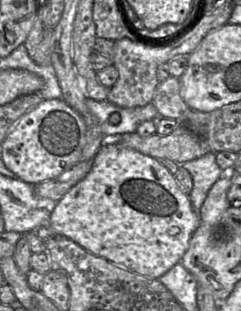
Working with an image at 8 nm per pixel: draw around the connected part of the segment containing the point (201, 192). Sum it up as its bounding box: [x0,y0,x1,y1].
[178,152,225,214]

